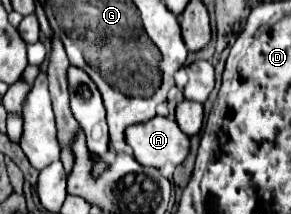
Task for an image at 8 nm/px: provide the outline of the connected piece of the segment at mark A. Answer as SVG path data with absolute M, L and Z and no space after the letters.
M154 116L142 124L126 128L126 144L142 166L162 168L166 164L182 164L190 150L188 136L174 124L174 120Z

